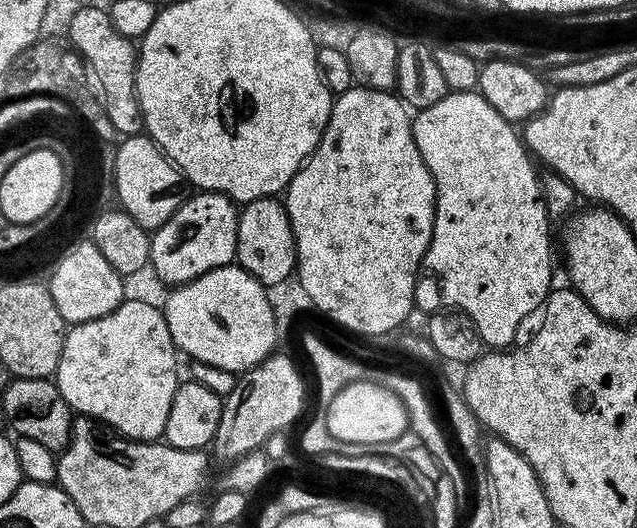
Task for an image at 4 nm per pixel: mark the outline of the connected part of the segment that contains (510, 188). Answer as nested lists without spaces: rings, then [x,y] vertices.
[[[449,92],[437,104],[418,111],[411,119],[413,140],[417,144],[417,152],[421,152],[421,160],[431,170],[435,178],[435,219],[433,232],[429,240],[429,248],[423,257],[423,265],[419,268],[419,276],[415,279],[415,305],[421,311],[443,312],[450,308],[455,312],[462,312],[470,318],[477,332],[481,336],[484,347],[507,348],[512,345],[519,325],[547,301],[548,294],[553,289],[551,283],[551,225],[552,219],[547,212],[547,205],[543,203],[541,178],[535,175],[536,163],[529,153],[522,137],[517,133],[516,127],[507,122],[478,92]]]

